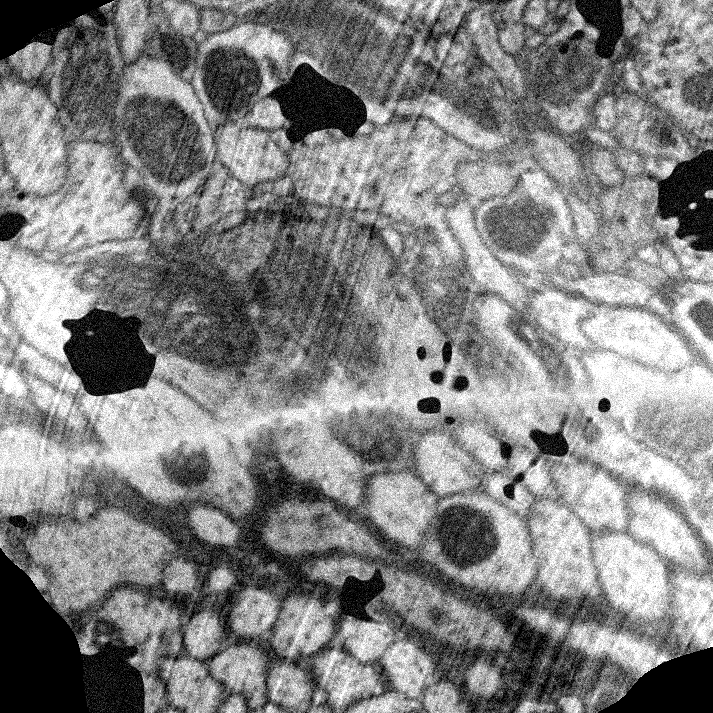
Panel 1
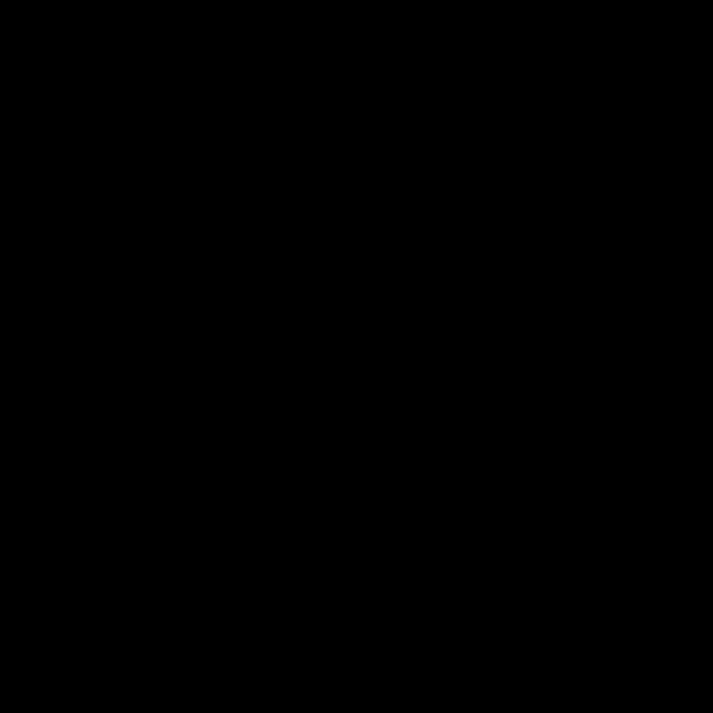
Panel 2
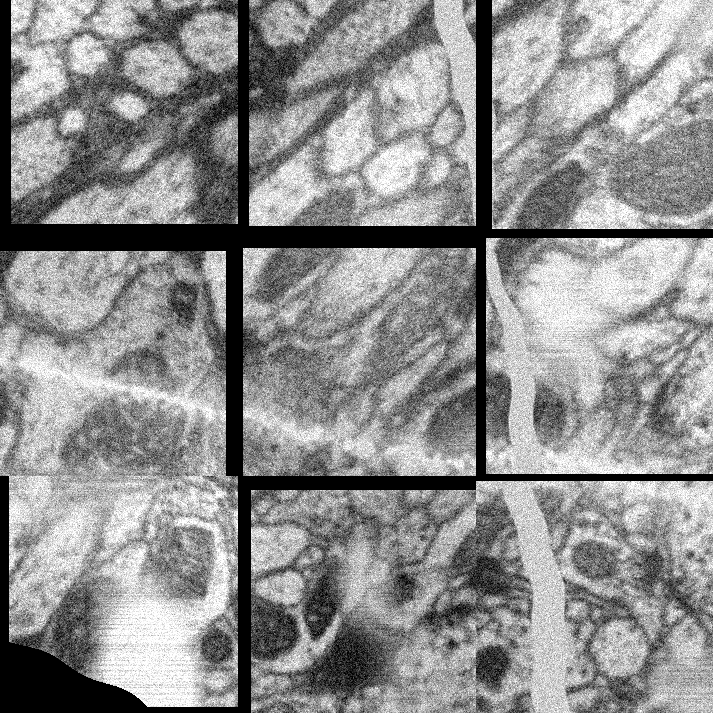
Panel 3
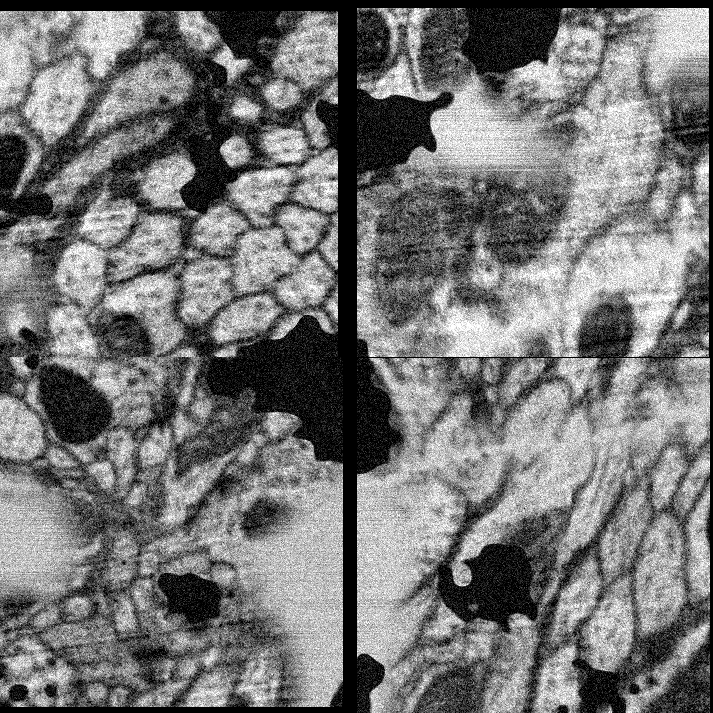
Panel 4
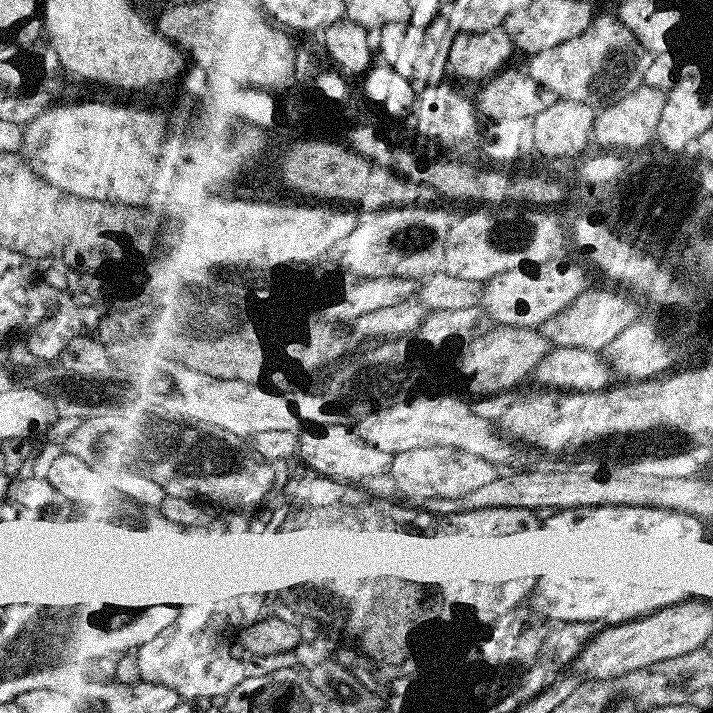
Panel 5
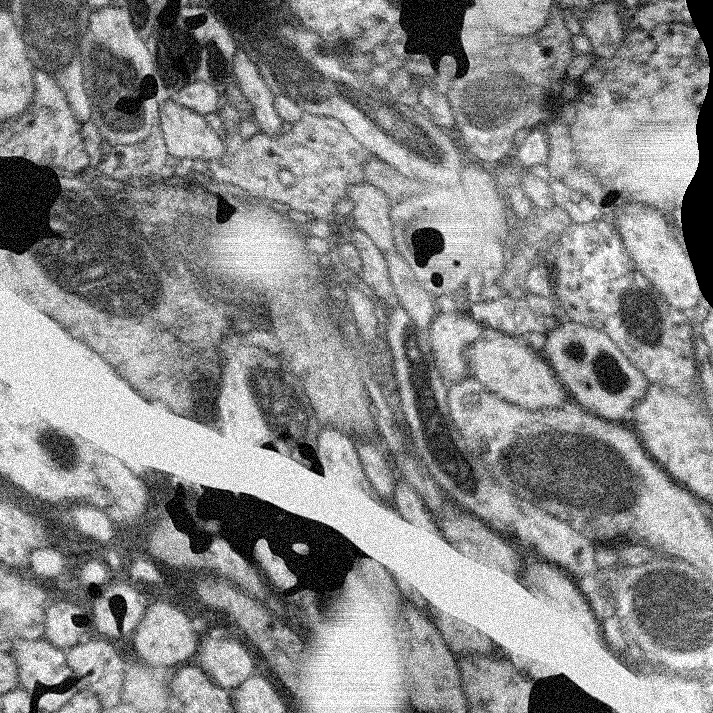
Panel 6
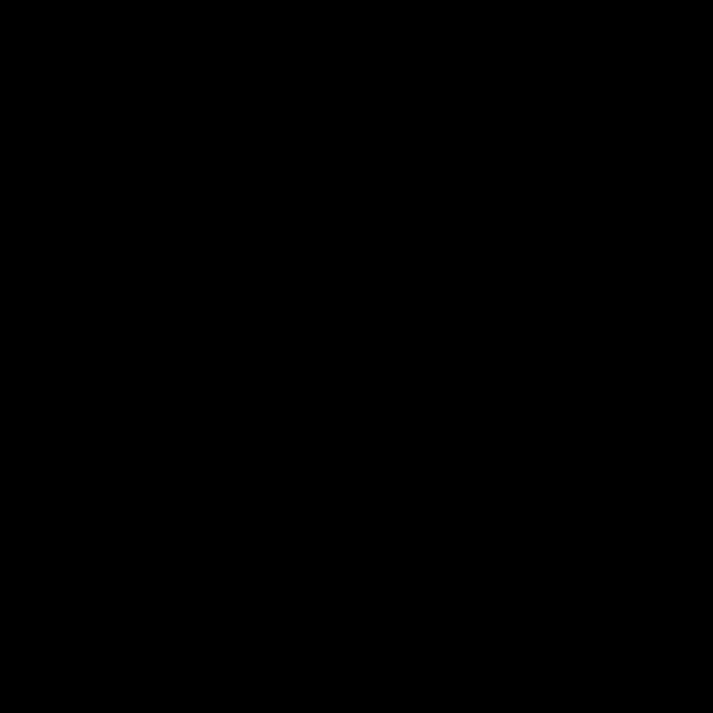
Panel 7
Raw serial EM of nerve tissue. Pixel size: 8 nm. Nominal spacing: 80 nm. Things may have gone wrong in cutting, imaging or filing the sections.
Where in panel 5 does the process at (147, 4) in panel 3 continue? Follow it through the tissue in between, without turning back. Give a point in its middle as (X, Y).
(418, 52)

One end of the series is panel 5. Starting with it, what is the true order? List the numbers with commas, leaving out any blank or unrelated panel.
5, 4, 1, 6, 3

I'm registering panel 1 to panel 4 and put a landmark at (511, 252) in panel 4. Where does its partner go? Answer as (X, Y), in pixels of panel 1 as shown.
(225, 349)

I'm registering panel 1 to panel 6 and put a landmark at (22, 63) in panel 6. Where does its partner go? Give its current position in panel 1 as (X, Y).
(62, 149)

